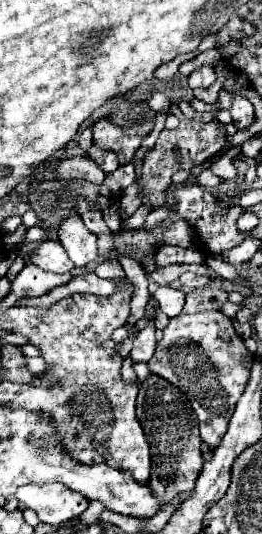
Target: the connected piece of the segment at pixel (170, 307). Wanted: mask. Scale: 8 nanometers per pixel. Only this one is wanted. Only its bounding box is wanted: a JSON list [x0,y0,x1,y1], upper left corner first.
[153,287,185,317]

